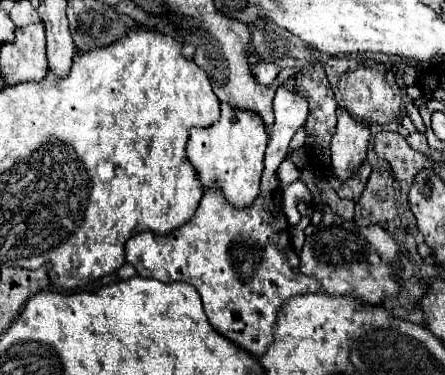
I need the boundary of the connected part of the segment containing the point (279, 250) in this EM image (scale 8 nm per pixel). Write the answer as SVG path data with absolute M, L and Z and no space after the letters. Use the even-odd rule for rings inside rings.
M283 86L277 88L273 98L273 112L275 112L275 124L271 128L269 146L265 152L265 170L261 178L261 192L259 196L245 208L235 208L227 198L221 194L221 190L211 184L207 192L203 192L203 198L199 202L199 208L195 216L179 226L177 230L161 236L155 232L139 232L131 236L125 244L125 260L135 266L139 276L149 276L159 282L187 282L197 288L201 294L205 314L211 322L211 326L231 340L233 344L241 346L243 350L251 352L251 356L259 358L267 352L269 344L273 342L273 324L277 318L277 310L283 302L287 302L291 296L297 294L315 294L321 290L319 280L313 276L305 276L299 270L299 256L291 248L291 236L289 236L289 224L281 210L281 182L277 178L279 164L287 158L287 146L293 138L293 134L305 124L309 116L307 100L301 100L297 92L291 92Z

